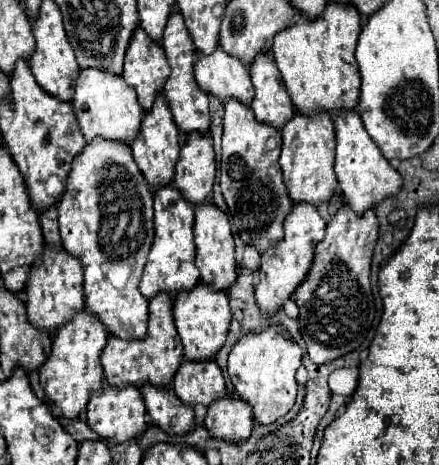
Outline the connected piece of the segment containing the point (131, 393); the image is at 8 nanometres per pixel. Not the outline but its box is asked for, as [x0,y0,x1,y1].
[87,387,147,445]

